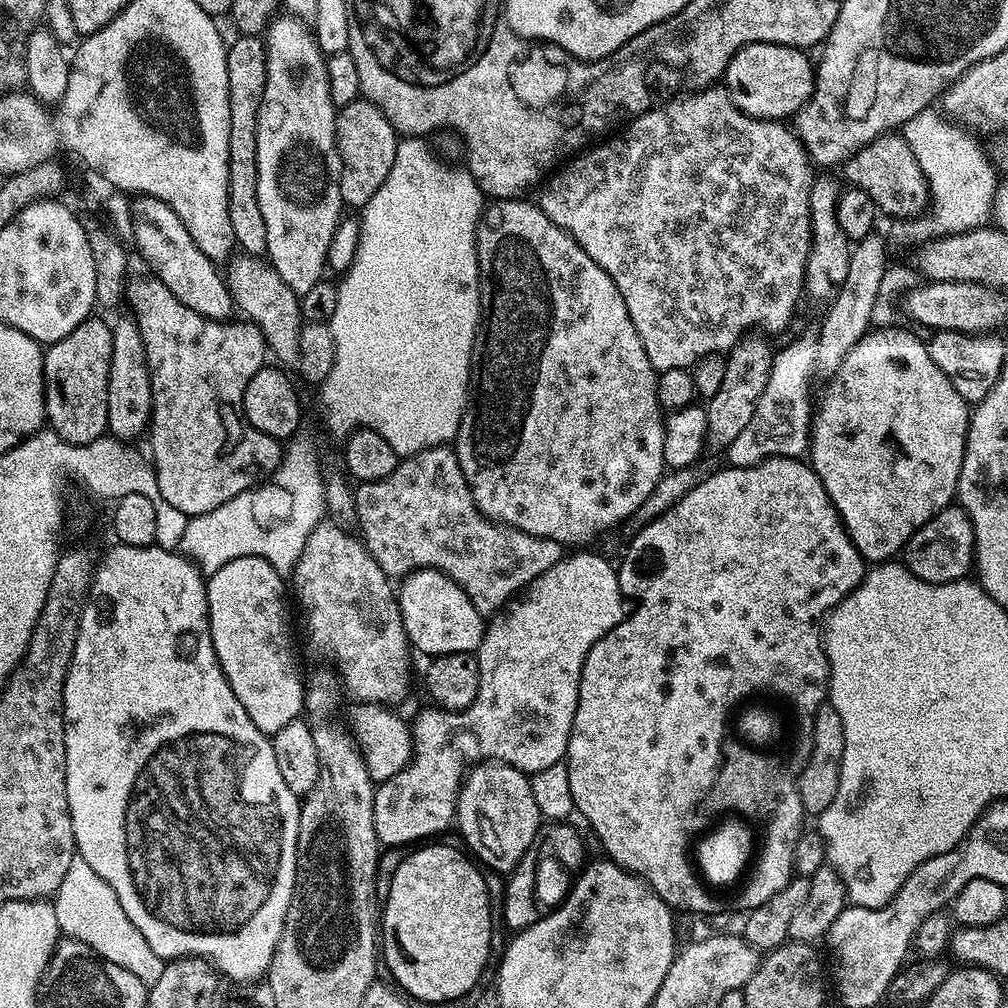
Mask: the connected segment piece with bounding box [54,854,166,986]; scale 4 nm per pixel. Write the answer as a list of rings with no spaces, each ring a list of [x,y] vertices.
[[[79,854],[70,862],[70,870],[66,870],[66,878],[62,878],[62,886],[58,886],[54,897],[54,914],[58,914],[58,926],[67,939],[77,940],[90,950],[94,950],[106,962],[114,962],[114,966],[122,966],[122,970],[130,970],[134,978],[138,978],[151,986],[158,982],[162,975],[165,961],[154,950],[150,950],[150,942],[142,938],[138,926],[126,918],[126,910],[122,910],[122,902],[118,902],[118,894],[110,885],[94,874],[90,862],[86,862]]]

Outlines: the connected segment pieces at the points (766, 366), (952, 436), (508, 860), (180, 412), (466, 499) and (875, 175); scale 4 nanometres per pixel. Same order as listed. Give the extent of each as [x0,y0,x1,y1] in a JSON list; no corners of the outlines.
[[707,334,773,454],[810,327,970,562],[454,762,542,874],[126,274,281,517],[355,444,562,618],[842,131,929,218]]

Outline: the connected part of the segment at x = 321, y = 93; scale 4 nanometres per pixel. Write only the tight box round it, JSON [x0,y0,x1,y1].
[256,14,346,297]

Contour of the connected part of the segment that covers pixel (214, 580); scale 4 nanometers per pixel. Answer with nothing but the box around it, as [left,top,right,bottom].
[207,556,305,737]

